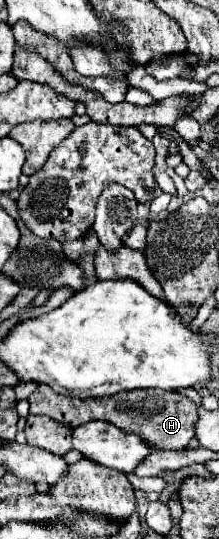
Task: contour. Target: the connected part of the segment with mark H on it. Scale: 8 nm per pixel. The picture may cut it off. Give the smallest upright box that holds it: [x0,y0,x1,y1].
[30,385,196,451]

